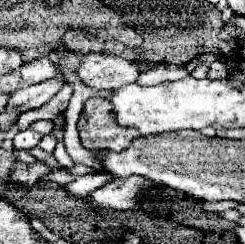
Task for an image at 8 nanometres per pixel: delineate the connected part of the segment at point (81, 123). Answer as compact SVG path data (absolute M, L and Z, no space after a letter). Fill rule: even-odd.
M106 98L86 100L78 120L78 134L84 148L96 152L124 152L136 138L140 138L136 128L118 126L112 110L114 108Z

